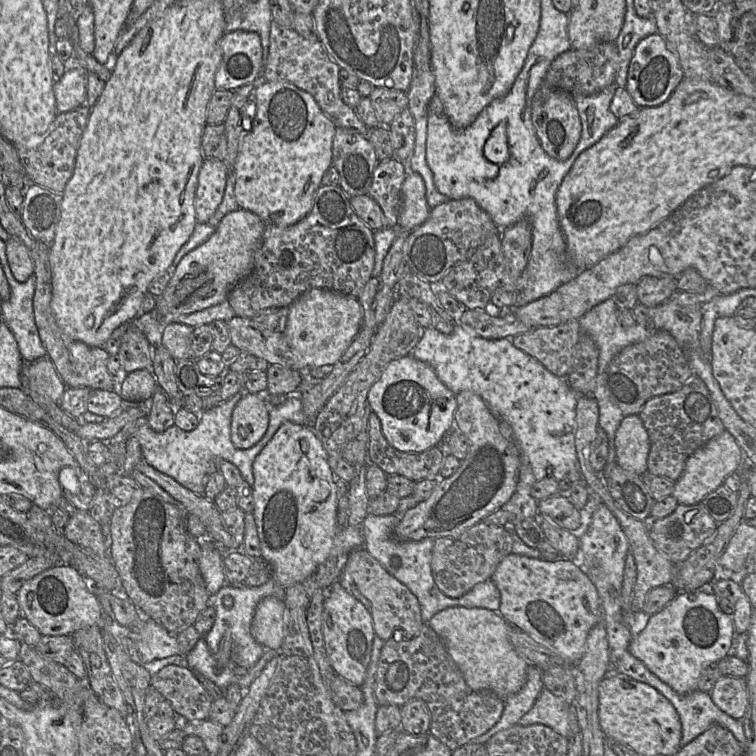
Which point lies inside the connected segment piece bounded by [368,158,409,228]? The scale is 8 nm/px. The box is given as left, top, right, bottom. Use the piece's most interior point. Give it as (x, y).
(388, 177)

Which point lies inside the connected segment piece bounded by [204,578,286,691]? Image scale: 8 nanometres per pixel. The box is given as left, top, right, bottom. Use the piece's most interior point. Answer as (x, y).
(246, 652)

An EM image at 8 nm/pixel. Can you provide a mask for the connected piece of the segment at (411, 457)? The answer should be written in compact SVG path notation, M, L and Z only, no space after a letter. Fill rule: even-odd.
M371 412L369 417L369 460L388 476L398 474L414 482L438 479L446 454L440 445L421 453L397 450L385 438L378 416Z

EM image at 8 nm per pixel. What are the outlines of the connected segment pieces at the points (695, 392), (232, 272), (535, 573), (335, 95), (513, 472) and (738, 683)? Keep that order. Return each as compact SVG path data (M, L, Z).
M694 374L677 391L647 400L639 416L650 439L647 471L672 481L680 478L687 459L697 449L725 430L707 386Z
M239 208L226 214L212 236L186 254L171 271L166 289L156 298L156 310L162 315L184 315L227 300L236 284L252 271L265 227L266 223L248 210Z
M510 553L498 564L490 580L501 595L499 614L510 625L526 632L569 665L579 662L586 651L587 635L598 622L603 621L603 613L596 587L577 562L568 559L547 561Z
M272 20L268 58L263 70L265 81L287 81L313 96L317 104L336 128L368 136L371 129L358 117L356 109L348 106L341 97L339 65L334 62L322 42L309 41L294 29L285 28Z
M464 390L455 397L457 401L455 425L470 441L467 456L452 476L439 480L429 498L400 515L400 522L394 529L394 535L400 541L420 541L428 537L433 539L459 537L468 528L503 507L515 492L521 463L521 451L518 445L509 442L501 435L498 418L492 414L479 395Z
M723 675L714 684L710 697L718 708L741 721L748 704L746 679Z

